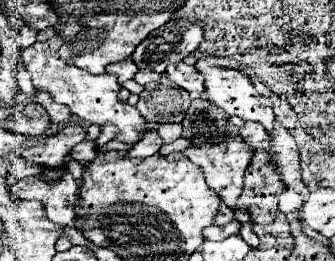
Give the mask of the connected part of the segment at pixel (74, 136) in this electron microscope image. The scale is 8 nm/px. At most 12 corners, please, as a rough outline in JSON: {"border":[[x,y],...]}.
{"border":[[80,124],[26,146],[26,160],[44,168],[64,166],[72,146],[84,140]]}

